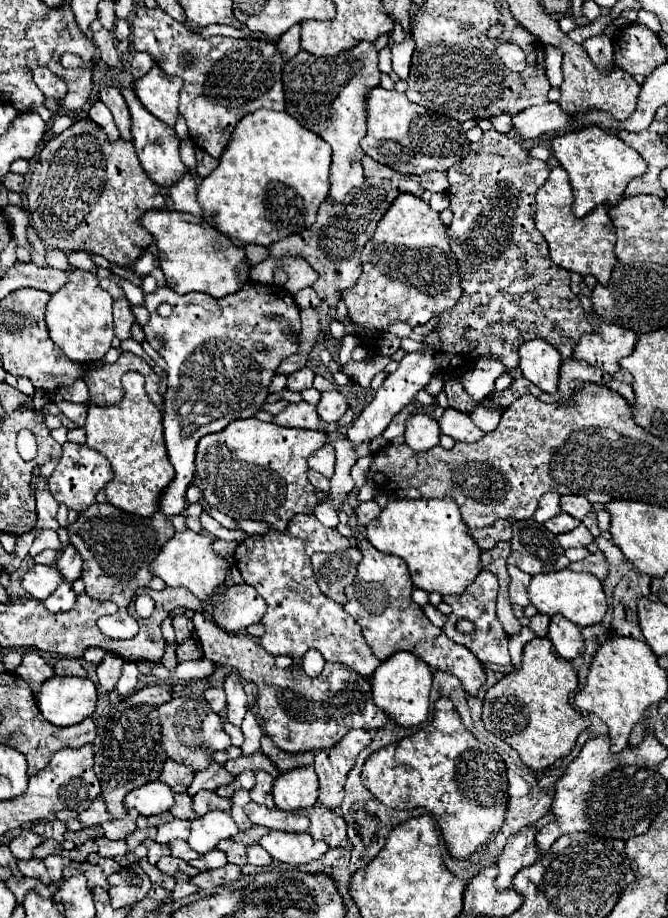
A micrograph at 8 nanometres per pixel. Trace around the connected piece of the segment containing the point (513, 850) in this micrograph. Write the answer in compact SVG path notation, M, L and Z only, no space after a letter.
M528 826L528 828L522 828L518 834L508 838L506 848L496 862L496 866L498 866L496 877L498 890L503 891L510 887L512 878L518 870L522 870L522 868L526 868L538 860L540 852L536 848L536 832L538 832L536 826Z

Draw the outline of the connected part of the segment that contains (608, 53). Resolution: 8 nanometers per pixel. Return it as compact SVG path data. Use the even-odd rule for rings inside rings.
M606 34L588 38L582 46L600 72L612 72L612 40Z

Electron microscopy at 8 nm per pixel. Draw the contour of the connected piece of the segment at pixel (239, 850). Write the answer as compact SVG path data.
M222 840L222 842L218 842L216 848L228 856L230 864L236 864L236 866L246 864L246 844L234 842L234 840Z

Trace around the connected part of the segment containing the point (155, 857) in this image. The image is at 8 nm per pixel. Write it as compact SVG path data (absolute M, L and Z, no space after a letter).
M144 840L142 844L148 848L148 860L150 860L150 864L156 864L162 856L168 856L170 854L170 848L168 846L158 844L154 840Z

